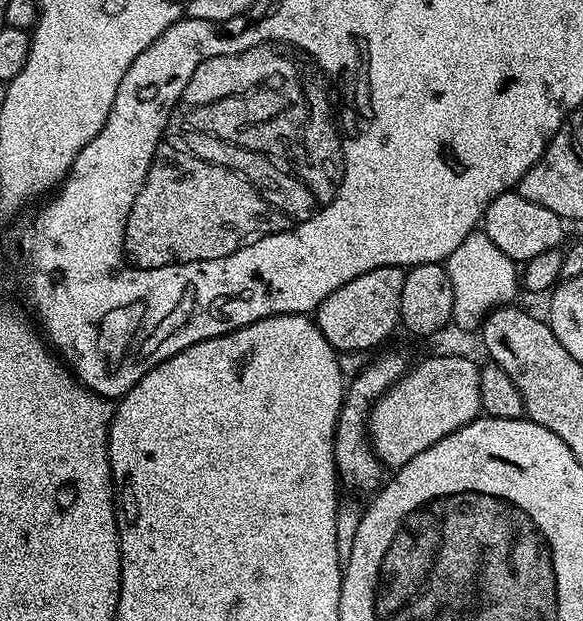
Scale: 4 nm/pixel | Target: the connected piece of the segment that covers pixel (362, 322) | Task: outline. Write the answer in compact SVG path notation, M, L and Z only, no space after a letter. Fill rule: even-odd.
M382 267L373 269L369 273L361 273L353 277L353 281L345 281L341 289L333 289L325 301L316 307L313 312L315 324L321 329L325 341L334 347L336 352L362 352L367 353L370 347L383 343L391 335L391 330L400 326L399 310L401 309L401 285L405 285L405 271L402 267Z

